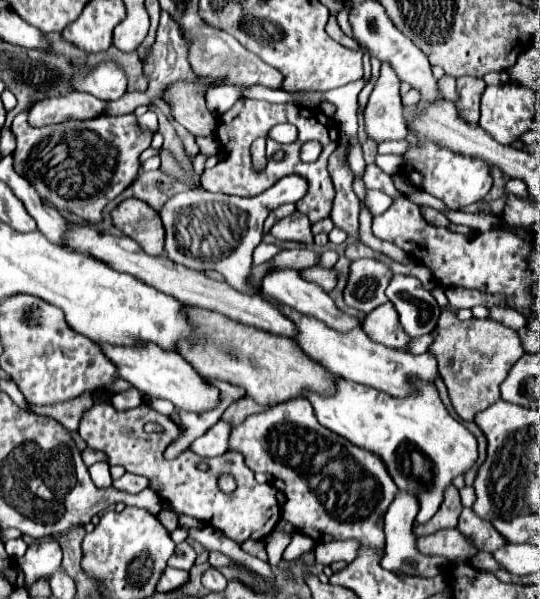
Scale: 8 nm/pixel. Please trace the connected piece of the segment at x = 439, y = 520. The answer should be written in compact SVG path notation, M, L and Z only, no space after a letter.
M450 486L444 492L444 502L442 502L440 510L432 516L432 520L422 524L422 526L418 524L414 530L418 532L418 536L426 536L426 534L434 534L434 532L444 530L444 528L456 528L460 512L462 512L462 504L460 504L458 490L454 486Z

